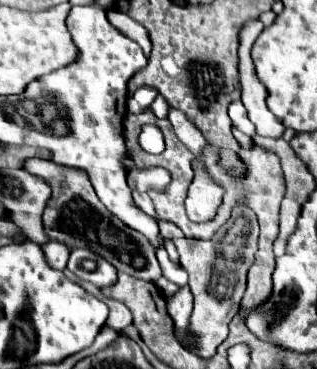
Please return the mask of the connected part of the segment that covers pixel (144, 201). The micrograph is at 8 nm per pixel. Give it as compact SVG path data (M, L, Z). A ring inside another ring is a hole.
M133 191L132 193L135 203L145 212L149 213L155 221L158 221L157 215L155 214L155 209L151 199L147 193L138 193Z

